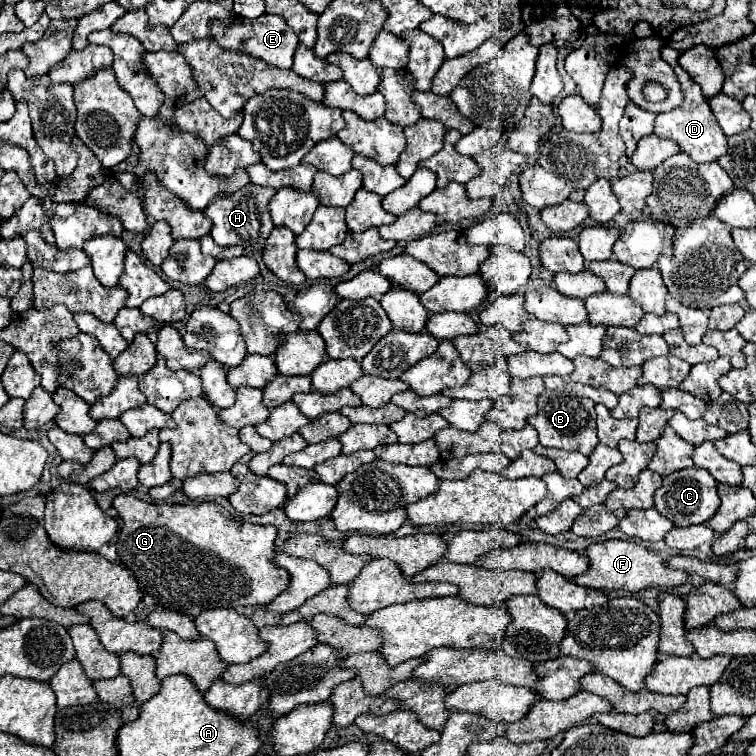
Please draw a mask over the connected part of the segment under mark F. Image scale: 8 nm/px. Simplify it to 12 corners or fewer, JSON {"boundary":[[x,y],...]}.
{"boundary":[[633,540],[587,548],[577,584],[599,590],[673,590],[689,574]]}

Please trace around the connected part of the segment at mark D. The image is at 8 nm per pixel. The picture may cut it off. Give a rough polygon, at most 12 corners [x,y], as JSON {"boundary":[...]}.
{"boundary":[[661,50],[675,70],[685,102],[657,114],[655,134],[671,138],[693,160],[715,162],[727,138],[701,88]]}

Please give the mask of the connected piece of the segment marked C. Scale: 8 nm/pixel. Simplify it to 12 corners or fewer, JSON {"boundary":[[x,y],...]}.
{"boundary":[[705,468],[663,478],[655,508],[675,526],[705,524],[719,506]]}

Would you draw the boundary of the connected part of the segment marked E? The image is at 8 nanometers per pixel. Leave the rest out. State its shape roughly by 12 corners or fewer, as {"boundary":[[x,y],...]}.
{"boundary":[[273,14],[211,22],[211,36],[279,68],[293,66],[293,28]]}

